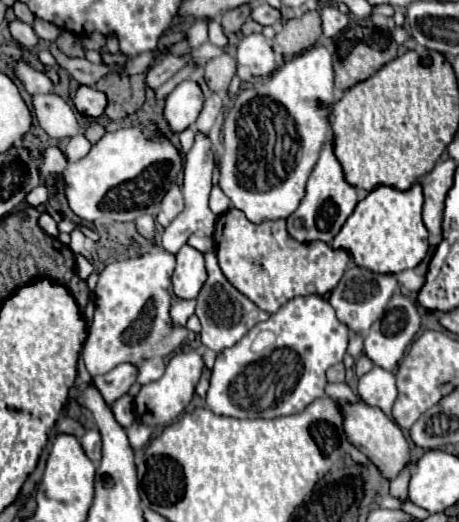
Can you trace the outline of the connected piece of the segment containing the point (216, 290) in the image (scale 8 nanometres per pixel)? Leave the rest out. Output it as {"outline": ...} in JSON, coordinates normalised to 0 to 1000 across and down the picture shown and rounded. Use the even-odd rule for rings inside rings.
{"outline":[[[466,479],[444,483],[449,494],[449,517],[453,517],[453,536],[444,540],[436,563],[427,567],[427,605],[436,609],[440,632],[436,632],[436,651],[449,667],[466,674],[484,674],[488,667],[510,663],[553,621],[571,617],[584,609],[575,594],[566,594],[549,575],[540,575],[532,563],[523,563],[484,525]]]}

